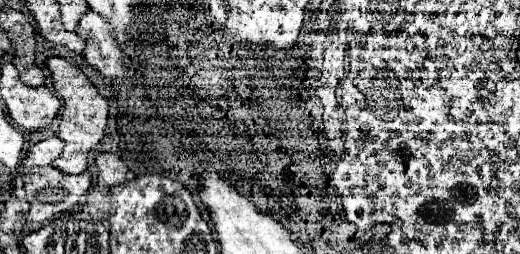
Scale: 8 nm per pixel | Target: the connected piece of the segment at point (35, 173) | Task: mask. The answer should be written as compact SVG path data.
M49 136L49 138L37 142L29 150L27 158L23 160L23 182L25 182L25 190L27 190L27 202L31 204L29 212L25 214L27 222L47 224L47 222L55 220L59 214L71 210L91 186L89 174L77 174L77 176L61 174L57 168L51 166L51 162L57 158L57 154L61 150L63 150L63 142L57 136Z

